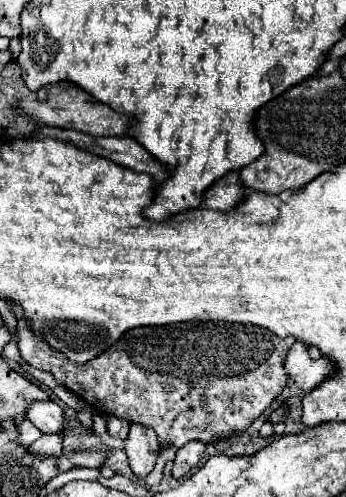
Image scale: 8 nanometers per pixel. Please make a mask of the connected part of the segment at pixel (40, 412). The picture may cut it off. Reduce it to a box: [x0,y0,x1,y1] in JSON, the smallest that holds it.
[26,400,68,434]

